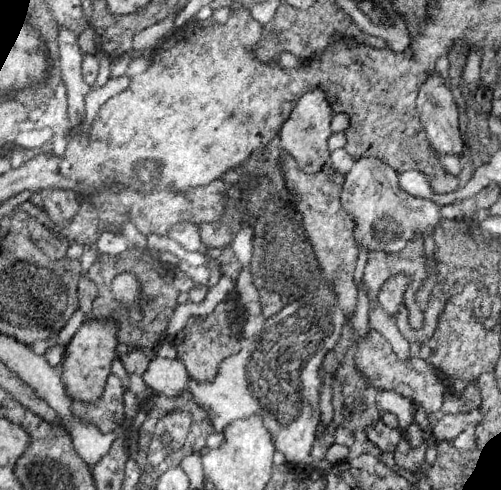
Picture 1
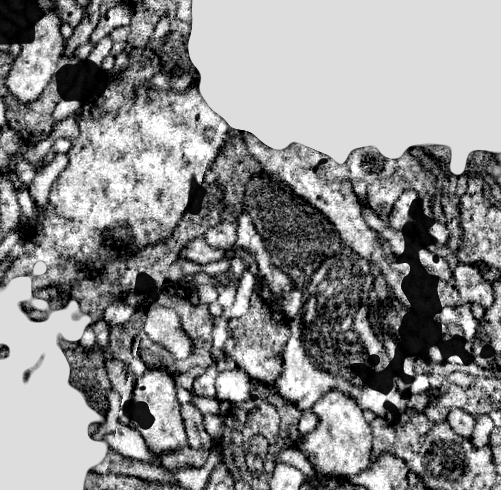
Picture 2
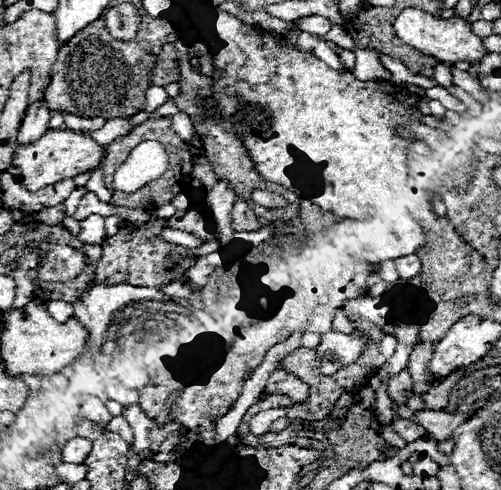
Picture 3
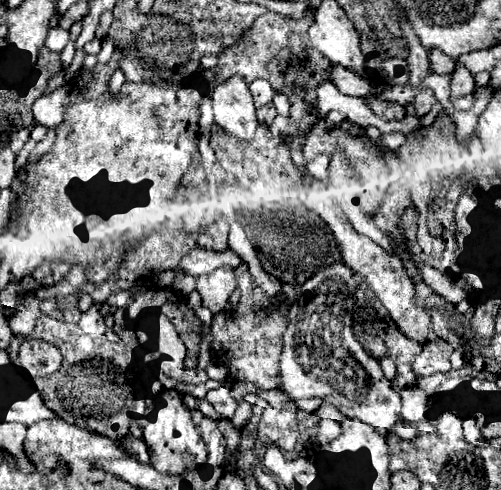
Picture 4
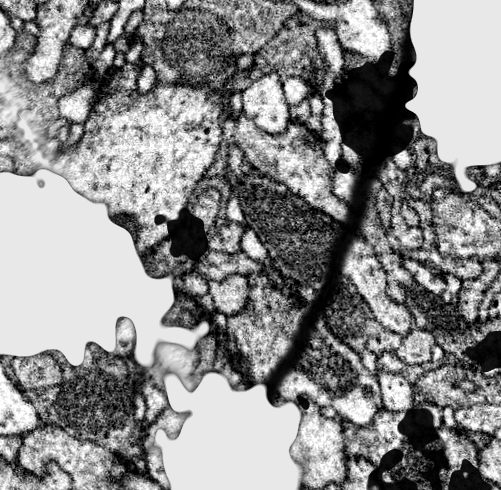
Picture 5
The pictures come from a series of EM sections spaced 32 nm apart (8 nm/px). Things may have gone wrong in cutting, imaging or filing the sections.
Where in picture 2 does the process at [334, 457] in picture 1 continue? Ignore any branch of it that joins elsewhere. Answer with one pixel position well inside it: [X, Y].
[332, 347]

